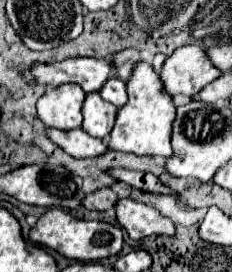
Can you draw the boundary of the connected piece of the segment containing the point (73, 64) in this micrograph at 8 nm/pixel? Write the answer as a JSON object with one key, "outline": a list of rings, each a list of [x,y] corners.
{"outline":[[[74,57],[50,65],[34,65],[32,75],[38,79],[38,83],[48,85],[48,89],[64,83],[78,83],[86,93],[94,93],[104,87],[104,81],[114,77],[112,69],[110,59]]]}

